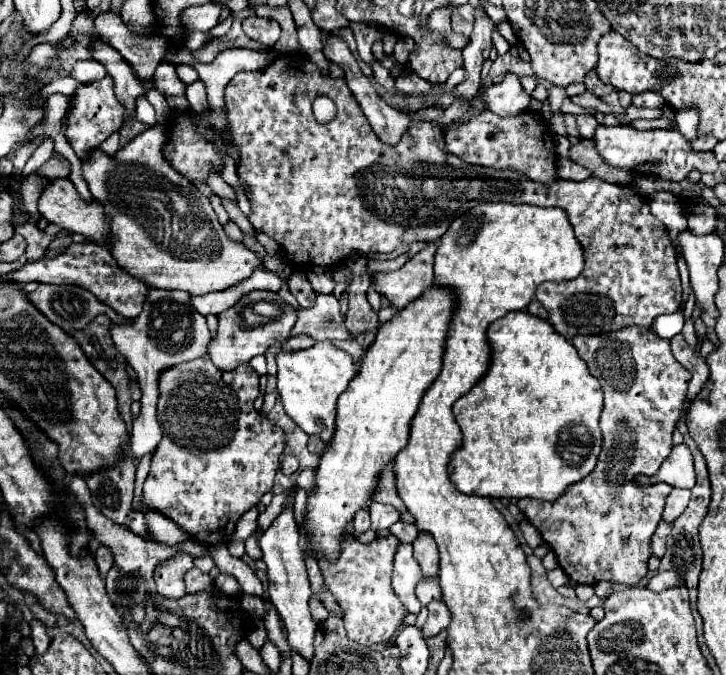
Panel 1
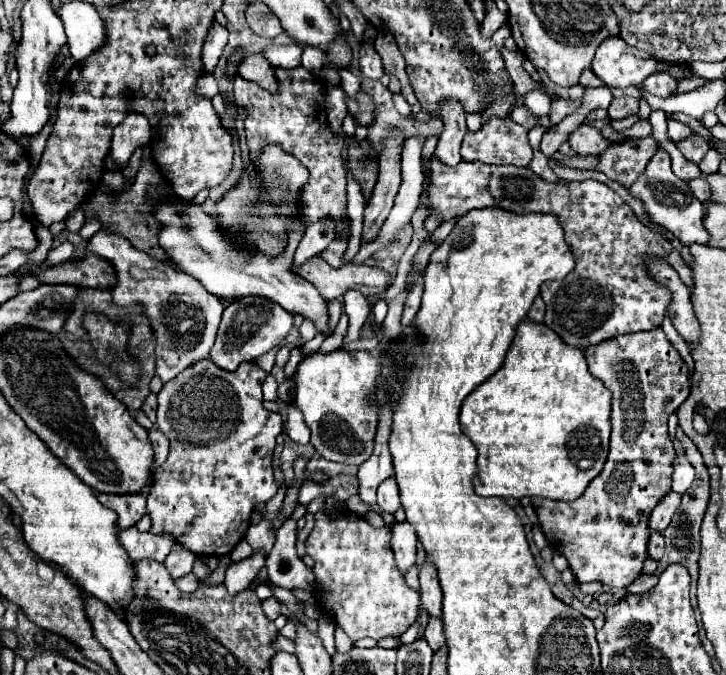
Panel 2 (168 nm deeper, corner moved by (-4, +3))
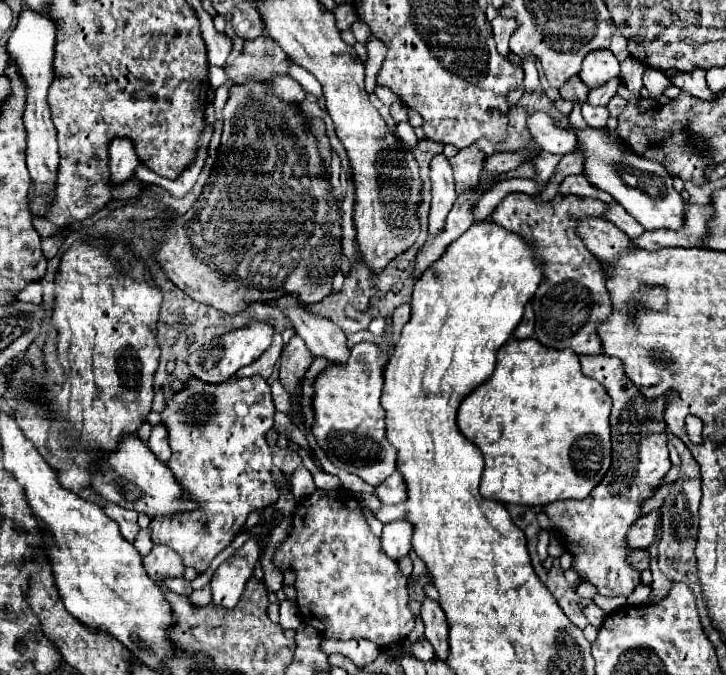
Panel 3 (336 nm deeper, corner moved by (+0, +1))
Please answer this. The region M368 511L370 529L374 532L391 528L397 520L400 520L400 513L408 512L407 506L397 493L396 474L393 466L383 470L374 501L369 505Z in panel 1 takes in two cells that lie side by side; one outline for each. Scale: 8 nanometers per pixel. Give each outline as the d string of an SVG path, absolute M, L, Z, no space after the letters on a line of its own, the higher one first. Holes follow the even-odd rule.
M393 466L383 470L374 501L389 504L401 514L408 512L407 506L397 493L396 474Z
M373 501L369 505L368 511L370 514L370 529L374 530L374 532L377 532L377 530L387 530L397 520L400 520L400 513L389 504Z

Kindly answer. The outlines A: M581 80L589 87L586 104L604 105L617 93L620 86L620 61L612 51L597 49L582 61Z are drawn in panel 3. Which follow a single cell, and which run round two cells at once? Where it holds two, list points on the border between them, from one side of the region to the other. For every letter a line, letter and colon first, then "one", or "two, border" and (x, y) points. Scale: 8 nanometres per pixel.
A: two, border (619, 78), (611, 78), (601, 86), (589, 89)

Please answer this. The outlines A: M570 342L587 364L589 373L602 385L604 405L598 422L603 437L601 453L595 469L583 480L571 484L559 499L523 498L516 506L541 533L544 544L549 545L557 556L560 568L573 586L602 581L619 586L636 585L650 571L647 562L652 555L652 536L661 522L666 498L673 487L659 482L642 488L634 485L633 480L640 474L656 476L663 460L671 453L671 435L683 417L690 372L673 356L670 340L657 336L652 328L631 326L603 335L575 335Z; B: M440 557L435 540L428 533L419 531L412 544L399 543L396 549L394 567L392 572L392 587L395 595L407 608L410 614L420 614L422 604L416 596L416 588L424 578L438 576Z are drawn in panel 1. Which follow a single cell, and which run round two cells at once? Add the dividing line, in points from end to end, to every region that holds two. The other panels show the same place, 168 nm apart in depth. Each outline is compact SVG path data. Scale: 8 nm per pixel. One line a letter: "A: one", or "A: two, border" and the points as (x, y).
A: one
B: two, border (412, 544), (412, 555), (424, 577)

